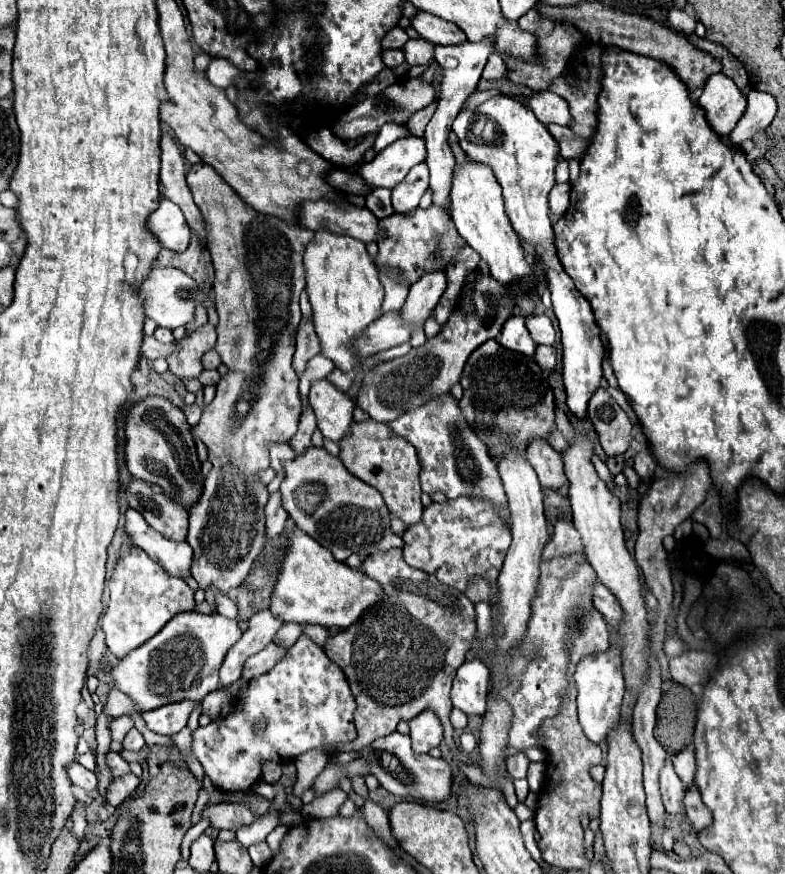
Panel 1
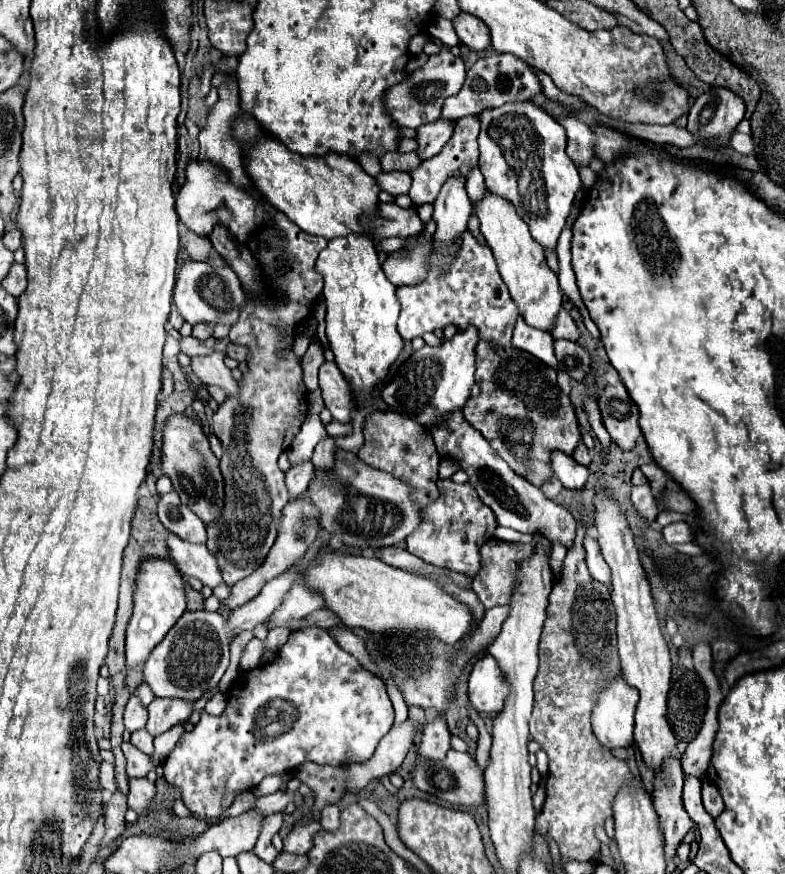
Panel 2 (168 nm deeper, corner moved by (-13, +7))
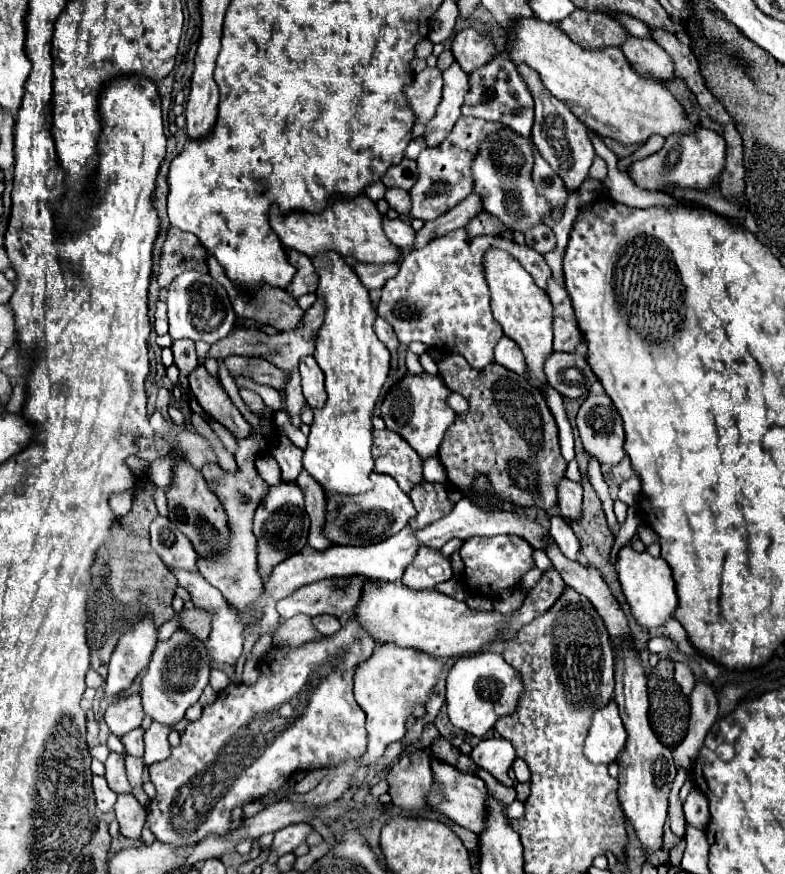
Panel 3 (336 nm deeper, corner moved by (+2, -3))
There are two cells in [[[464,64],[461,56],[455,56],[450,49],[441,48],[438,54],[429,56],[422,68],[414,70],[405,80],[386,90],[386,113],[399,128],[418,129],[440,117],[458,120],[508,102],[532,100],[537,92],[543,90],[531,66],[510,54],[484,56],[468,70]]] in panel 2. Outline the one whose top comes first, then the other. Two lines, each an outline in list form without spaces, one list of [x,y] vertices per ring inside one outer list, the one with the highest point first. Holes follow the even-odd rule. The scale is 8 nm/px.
[[[441,48],[438,54],[429,56],[422,68],[414,70],[405,80],[386,90],[386,113],[389,113],[389,117],[399,128],[418,129],[424,124],[438,120],[444,102],[449,96],[457,94],[464,84],[467,72],[464,64],[461,56],[455,56],[450,49]]]
[[[492,53],[478,59],[466,72],[464,84],[457,94],[449,96],[441,107],[440,117],[458,120],[468,116],[475,116],[487,108],[496,108],[508,102],[532,100],[537,92],[543,90],[539,78],[531,66],[512,57],[510,54]]]

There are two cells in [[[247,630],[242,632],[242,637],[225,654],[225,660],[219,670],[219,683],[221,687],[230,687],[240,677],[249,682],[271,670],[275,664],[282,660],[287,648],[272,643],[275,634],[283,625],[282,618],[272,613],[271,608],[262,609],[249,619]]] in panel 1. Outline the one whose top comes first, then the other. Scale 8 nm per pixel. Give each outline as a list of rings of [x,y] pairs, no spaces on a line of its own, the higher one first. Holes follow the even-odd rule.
[[[271,608],[255,613],[248,622],[242,637],[225,654],[225,660],[218,673],[221,687],[230,687],[242,677],[245,660],[267,647],[284,623],[282,618],[272,613]]]
[[[271,642],[267,647],[245,660],[243,672],[241,672],[242,679],[249,682],[267,673],[278,661],[282,660],[286,652],[287,648]]]

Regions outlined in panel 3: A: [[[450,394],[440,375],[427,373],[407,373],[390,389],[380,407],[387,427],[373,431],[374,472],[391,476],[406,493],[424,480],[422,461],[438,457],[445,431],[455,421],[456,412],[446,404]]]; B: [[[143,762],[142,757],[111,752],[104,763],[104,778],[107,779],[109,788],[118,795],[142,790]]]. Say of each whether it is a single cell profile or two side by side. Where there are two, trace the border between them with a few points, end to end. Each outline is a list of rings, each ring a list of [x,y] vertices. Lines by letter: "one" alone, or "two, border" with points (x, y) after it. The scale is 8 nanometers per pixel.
A: two, border (385, 427), (392, 429), (400, 435), (422, 460)
B: two, border (125, 755), (125, 772), (133, 791)

